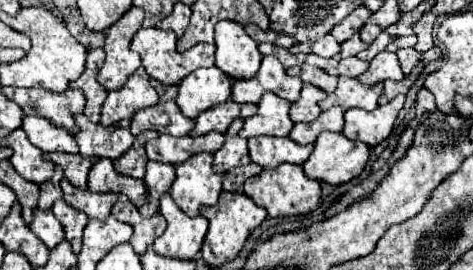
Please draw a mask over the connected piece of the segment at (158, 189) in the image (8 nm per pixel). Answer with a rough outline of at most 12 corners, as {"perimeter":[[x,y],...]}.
{"perimeter":[[146,163],[144,217],[158,211],[158,199],[174,181],[174,165]]}

